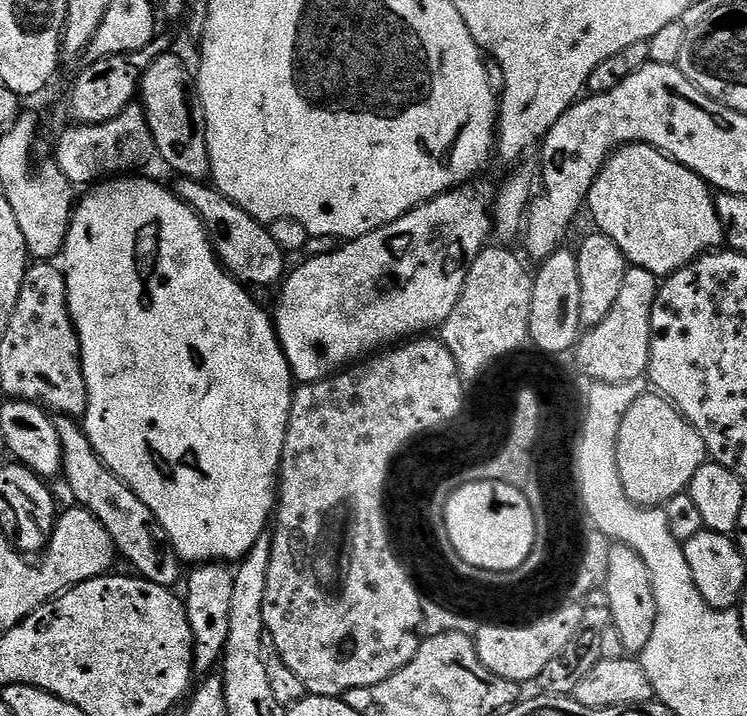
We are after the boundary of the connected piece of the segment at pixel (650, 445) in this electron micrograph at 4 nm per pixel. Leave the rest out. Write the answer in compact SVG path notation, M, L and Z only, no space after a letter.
M642 394L626 410L622 426L618 430L618 470L624 483L626 494L643 508L663 506L670 498L685 491L688 483L698 474L698 470L709 459L704 439L694 430L694 426L677 410L676 405L663 394Z

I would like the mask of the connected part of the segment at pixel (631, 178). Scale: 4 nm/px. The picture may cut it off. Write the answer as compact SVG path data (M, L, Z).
M625 144L617 148L592 183L586 208L596 219L595 227L618 242L618 250L626 254L631 267L650 270L650 274L657 278L671 276L700 256L717 251L725 243L724 227L716 209L716 196L710 185L672 159L667 152L650 144Z

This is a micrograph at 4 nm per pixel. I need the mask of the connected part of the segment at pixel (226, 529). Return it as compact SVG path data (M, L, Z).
M124 174L119 178L109 178L95 186L89 187L84 197L75 201L72 210L72 219L68 225L68 233L64 235L64 247L62 249L62 271L66 290L68 291L68 312L72 315L72 324L76 327L76 336L80 340L80 365L84 368L84 381L88 387L88 409L82 417L82 427L84 433L88 435L90 446L98 454L98 458L106 467L123 482L131 492L152 511L154 518L164 528L167 543L175 550L176 555L181 561L196 560L197 565L210 564L213 562L239 562L243 560L245 554L255 546L264 535L264 527L269 527L270 521L274 516L274 509L278 503L278 473L280 470L280 459L282 450L286 442L286 430L288 429L288 419L292 409L292 394L294 391L294 377L292 368L288 364L286 354L280 345L280 339L276 337L276 326L271 315L268 316L256 305L256 300L251 296L245 285L241 284L235 276L229 276L224 265L216 258L216 249L212 247L212 242L203 222L198 218L198 214L185 200L180 199L171 187L163 188L160 184L155 184L152 180L147 180L140 174Z

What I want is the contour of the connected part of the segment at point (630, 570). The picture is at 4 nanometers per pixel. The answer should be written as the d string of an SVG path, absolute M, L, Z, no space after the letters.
M616 542L609 550L609 574L602 591L610 602L612 627L618 630L618 638L622 638L625 653L639 654L644 651L646 642L650 642L650 634L654 634L656 621L656 603L654 602L654 582L650 578L650 570L640 555L623 542Z

